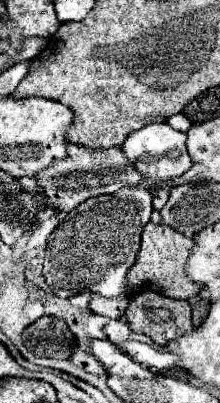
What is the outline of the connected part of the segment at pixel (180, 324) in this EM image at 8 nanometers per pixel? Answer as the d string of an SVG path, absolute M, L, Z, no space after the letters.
M157 291L133 295L125 317L135 333L149 335L157 345L167 345L193 331L189 303L163 297Z

